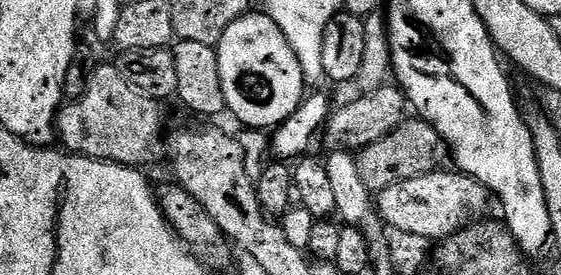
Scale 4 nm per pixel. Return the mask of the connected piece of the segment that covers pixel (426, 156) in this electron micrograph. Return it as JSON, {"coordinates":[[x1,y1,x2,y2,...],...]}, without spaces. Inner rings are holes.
{"coordinates":[[409,118,391,134,387,134,387,138,360,149,358,164,363,174,363,186,376,194,387,190,387,186,407,182,407,178,419,178,428,172,438,171,444,165,441,163,448,161,450,156,444,138,426,120]]}

